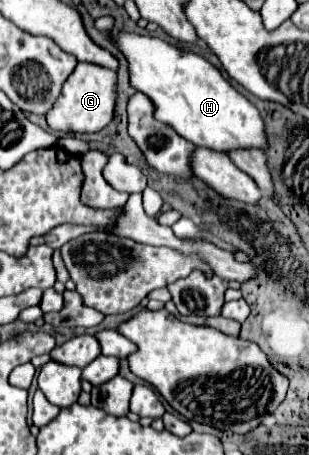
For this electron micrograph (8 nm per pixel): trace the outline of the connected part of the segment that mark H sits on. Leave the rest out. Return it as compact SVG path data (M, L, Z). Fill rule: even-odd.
M119 33L117 45L129 61L131 85L155 103L155 119L171 125L197 147L229 153L233 149L267 149L263 117L235 87L197 53L181 51L161 39L135 33Z

